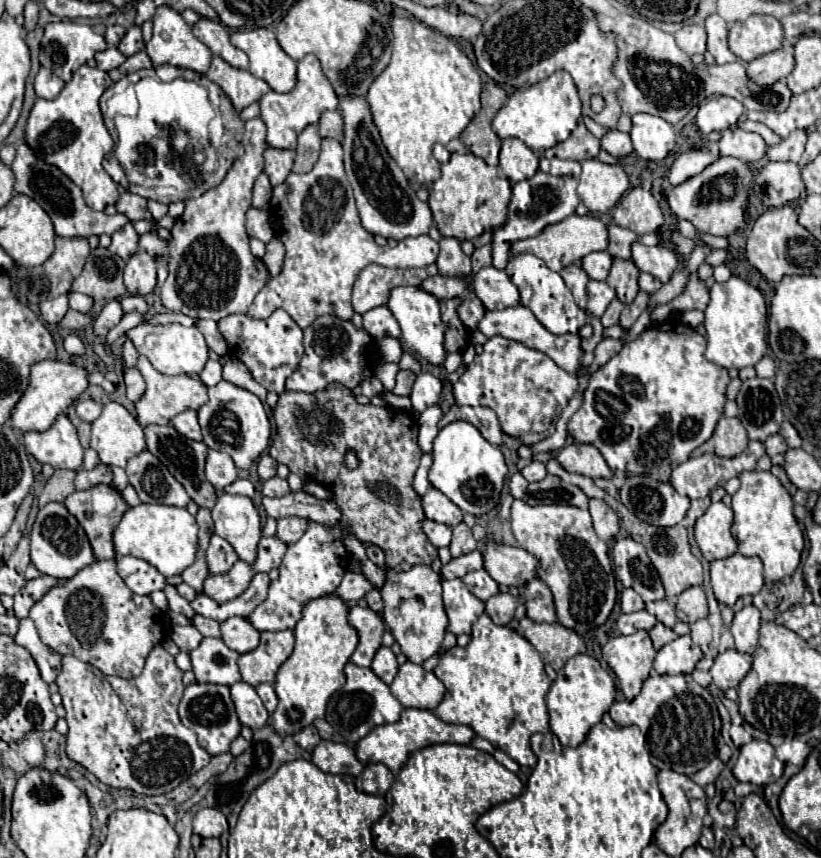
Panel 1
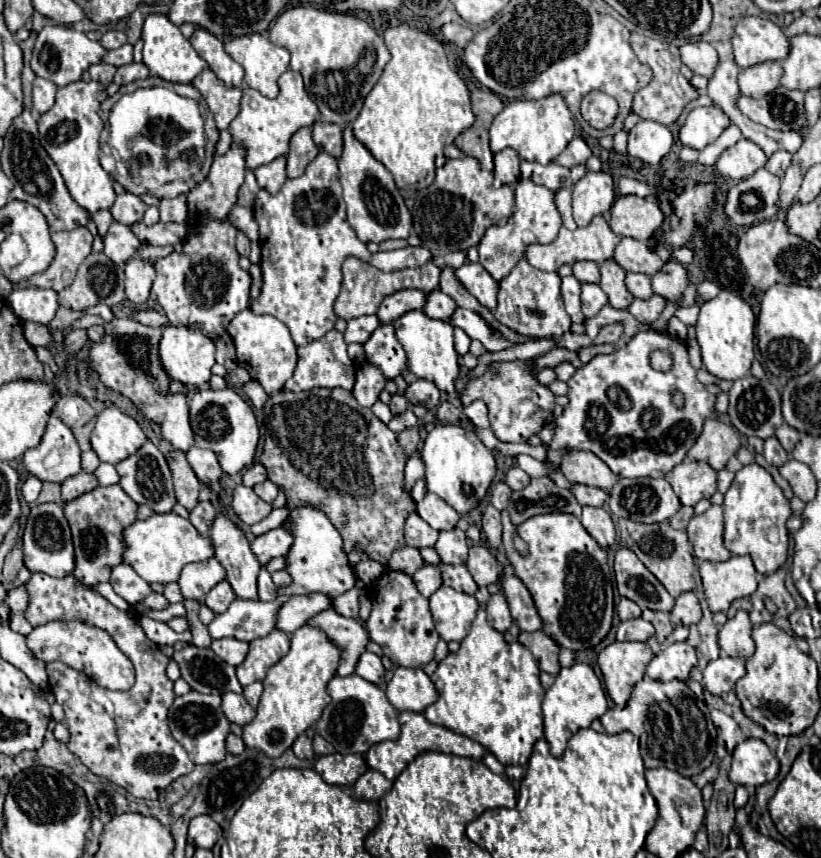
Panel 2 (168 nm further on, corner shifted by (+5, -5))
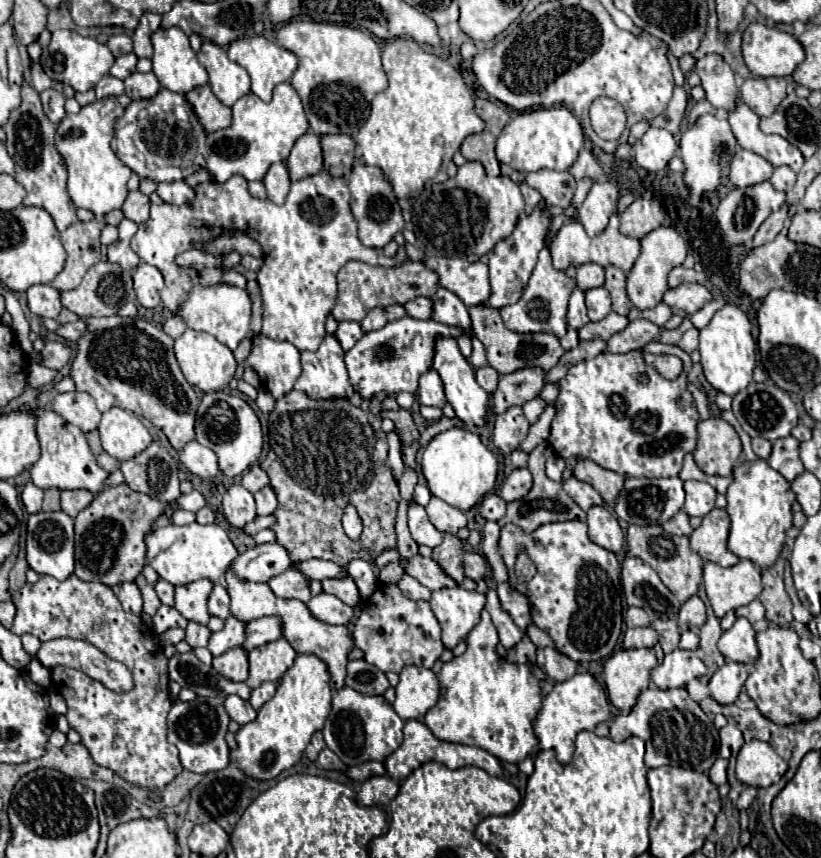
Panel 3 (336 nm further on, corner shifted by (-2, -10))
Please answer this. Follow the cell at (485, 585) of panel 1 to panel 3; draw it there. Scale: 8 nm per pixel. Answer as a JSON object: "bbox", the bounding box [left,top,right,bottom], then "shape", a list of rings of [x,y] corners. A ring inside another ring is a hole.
{"bbox":[406,554,460,590],"shape":[[[420,554],[406,562],[406,574],[414,576],[418,582],[422,582],[424,586],[428,586],[430,590],[456,588],[456,586],[460,586],[460,584],[456,584],[456,582],[440,568],[440,564],[436,564],[436,560],[424,558],[424,556],[420,556]]]}

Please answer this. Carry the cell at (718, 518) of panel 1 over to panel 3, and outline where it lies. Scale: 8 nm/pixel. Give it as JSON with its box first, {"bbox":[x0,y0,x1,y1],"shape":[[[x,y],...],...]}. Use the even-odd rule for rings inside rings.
{"bbox":[690,508,740,566],"shape":[[[714,508],[704,516],[702,524],[690,536],[690,548],[702,556],[702,560],[718,566],[734,566],[740,558],[726,548],[730,530],[730,518],[726,510]]]}

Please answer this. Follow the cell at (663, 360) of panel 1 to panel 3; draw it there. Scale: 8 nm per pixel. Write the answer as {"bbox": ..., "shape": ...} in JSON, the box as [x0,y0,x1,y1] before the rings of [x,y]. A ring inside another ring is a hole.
{"bbox":[548,340,700,476],"shape":[[[658,340],[626,354],[604,352],[594,360],[574,364],[560,380],[560,396],[556,400],[560,410],[552,422],[548,444],[562,458],[588,458],[622,476],[678,476],[684,456],[694,452],[698,440],[700,414],[694,396],[686,390],[690,370],[692,360],[680,346]],[[644,352],[678,356],[684,362],[682,374],[672,382],[662,378],[644,362]],[[642,374],[648,376],[648,382],[640,380]]]}

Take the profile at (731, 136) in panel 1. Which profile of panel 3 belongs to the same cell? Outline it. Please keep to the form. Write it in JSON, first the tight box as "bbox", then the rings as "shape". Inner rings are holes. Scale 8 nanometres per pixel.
{"bbox":[728,148,774,188],"shape":[[[738,148],[736,156],[732,156],[732,160],[730,160],[728,178],[734,186],[748,188],[748,186],[768,180],[772,176],[772,172],[774,172],[774,166],[768,160],[764,160],[760,154]]]}

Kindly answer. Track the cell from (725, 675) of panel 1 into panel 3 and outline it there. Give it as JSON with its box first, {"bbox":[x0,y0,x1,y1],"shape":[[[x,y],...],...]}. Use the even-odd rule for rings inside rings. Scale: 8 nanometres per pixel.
{"bbox":[708,662,748,704],"shape":[[[728,662],[724,664],[724,668],[718,668],[710,678],[710,684],[708,684],[710,696],[718,704],[732,704],[738,698],[746,678],[748,678],[748,670],[744,664]]]}

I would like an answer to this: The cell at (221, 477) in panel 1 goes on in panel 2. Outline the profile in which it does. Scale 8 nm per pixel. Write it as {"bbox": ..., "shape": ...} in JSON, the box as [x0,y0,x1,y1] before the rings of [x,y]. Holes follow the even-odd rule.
{"bbox":[185,445,223,483],"shape":[[[193,445],[187,449],[185,455],[187,455],[187,461],[201,483],[217,483],[219,477],[223,475],[221,465],[217,463],[217,457],[213,455],[213,451],[205,451],[205,449]]]}

